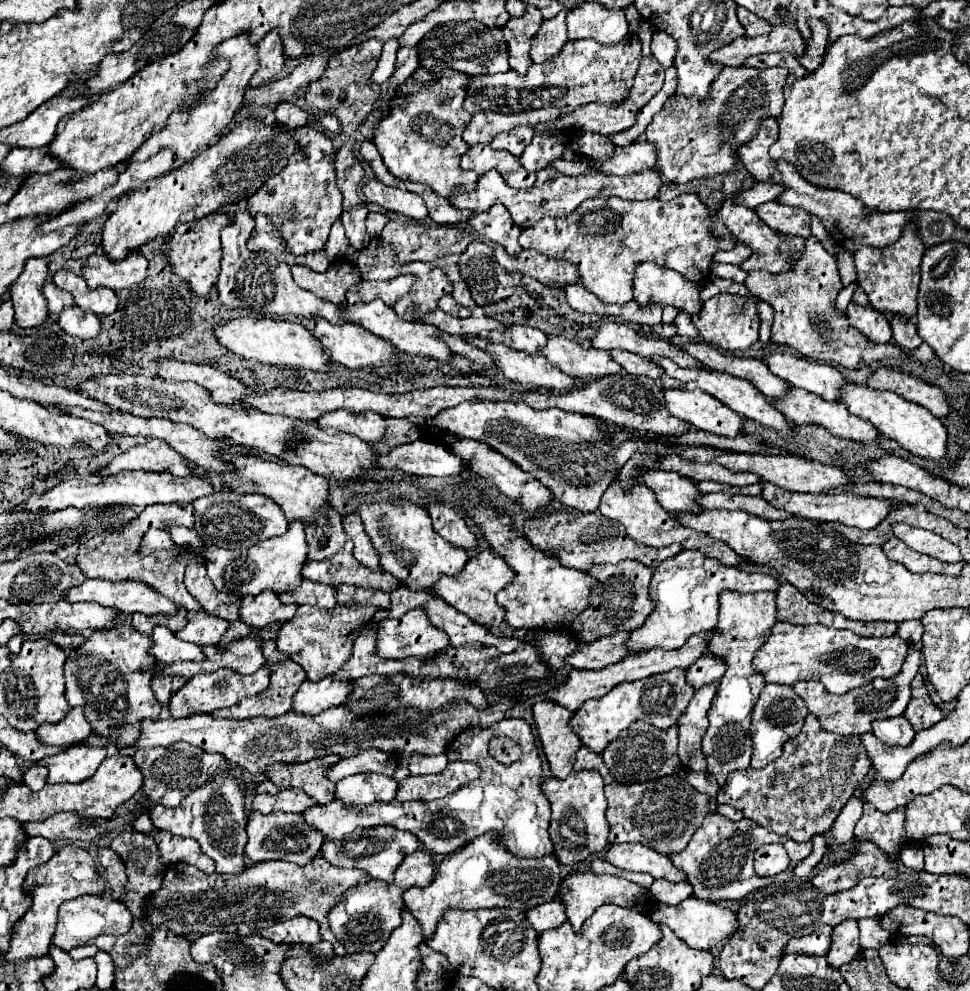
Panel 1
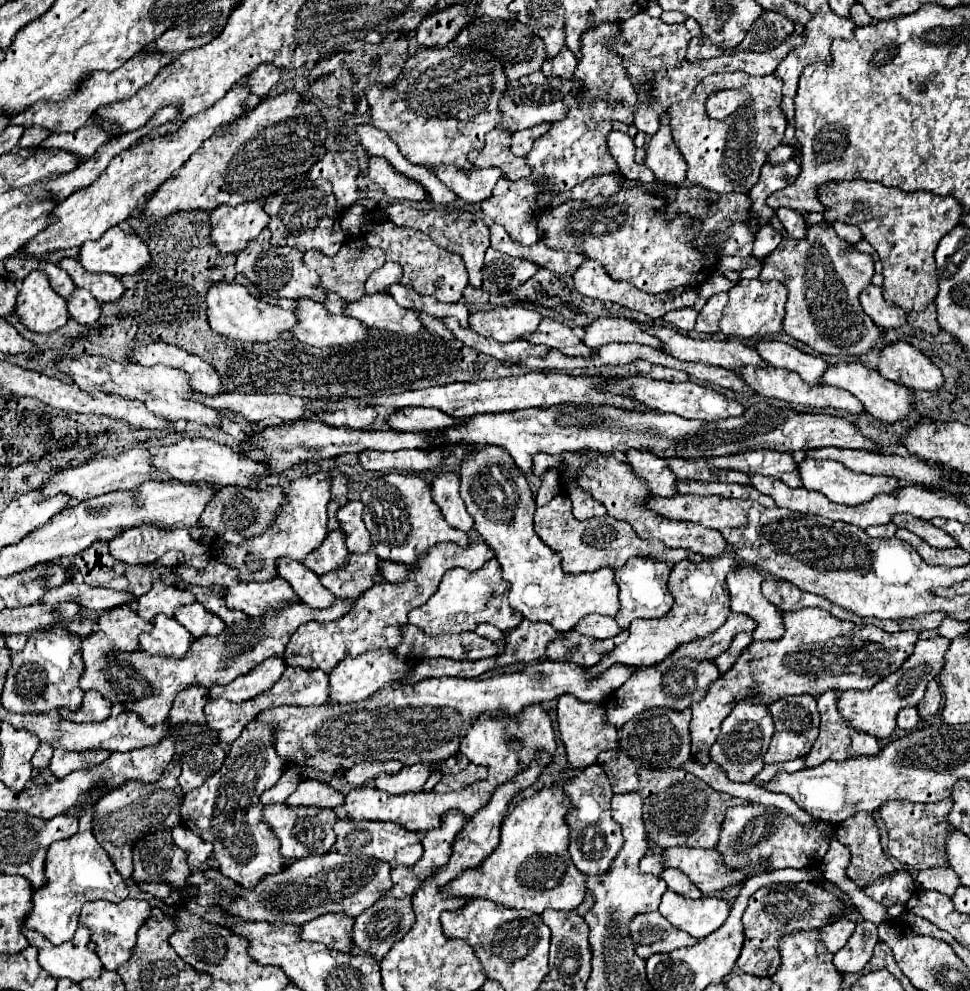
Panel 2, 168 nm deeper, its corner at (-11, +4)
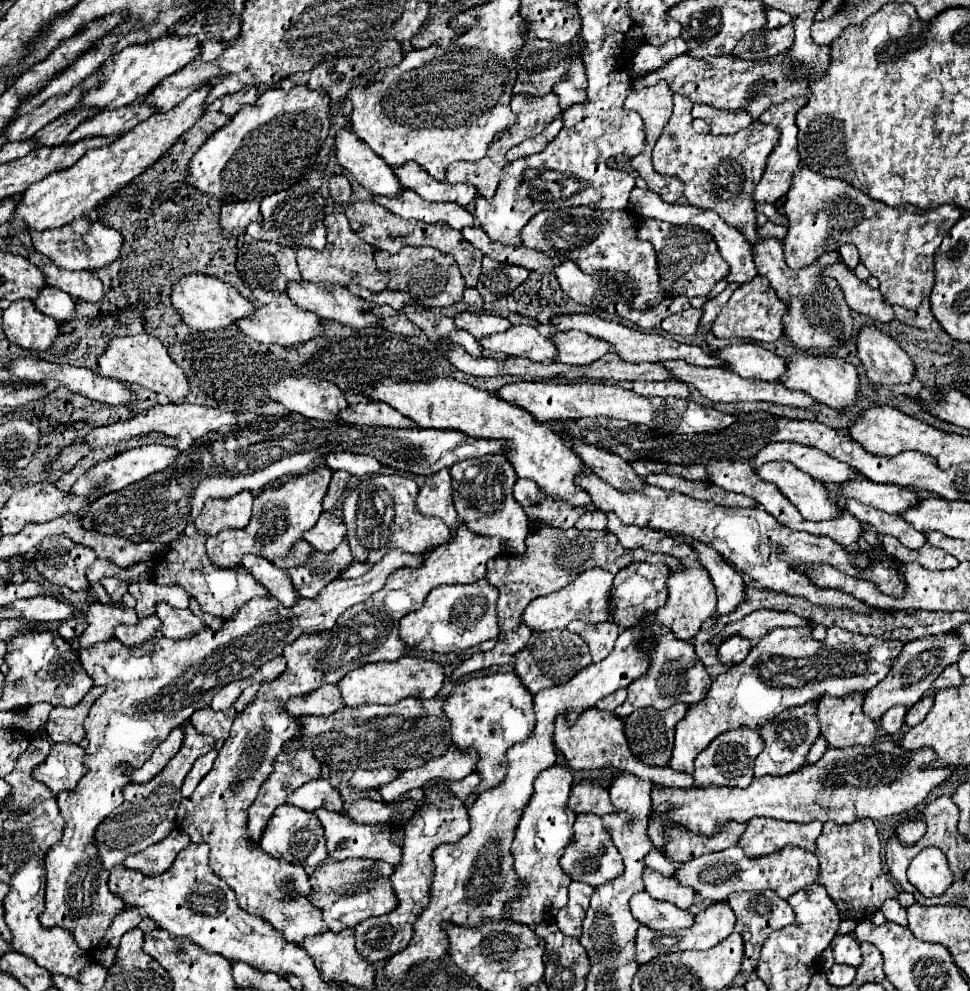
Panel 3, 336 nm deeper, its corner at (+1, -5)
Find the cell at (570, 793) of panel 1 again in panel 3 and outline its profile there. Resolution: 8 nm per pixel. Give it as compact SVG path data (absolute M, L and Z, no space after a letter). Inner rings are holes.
M578 815L576 817L574 839L566 847L566 853L560 859L560 865L570 875L572 881L582 881L582 883L588 883L592 887L600 887L600 885L616 879L624 871L620 853L614 847L612 837L604 829L604 823L602 823L602 819L598 815Z

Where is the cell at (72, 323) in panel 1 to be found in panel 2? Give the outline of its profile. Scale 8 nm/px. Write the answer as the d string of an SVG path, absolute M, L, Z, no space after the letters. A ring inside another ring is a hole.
M76 288L76 294L68 300L70 316L82 326L92 326L100 318L100 310L100 304L92 298L92 294L88 294L88 290Z

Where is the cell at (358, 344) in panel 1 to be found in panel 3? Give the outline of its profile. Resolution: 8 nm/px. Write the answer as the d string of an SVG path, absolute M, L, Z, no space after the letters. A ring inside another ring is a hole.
M286 293L276 295L272 299L272 303L258 307L252 317L240 319L240 323L236 323L236 325L238 325L238 329L242 333L246 333L248 337L252 337L252 339L256 339L260 343L266 343L266 345L270 345L270 343L300 345L300 343L310 341L314 335L322 333L320 319L310 311L300 311L300 307L296 307L296 303L292 303L292 299L288 299Z

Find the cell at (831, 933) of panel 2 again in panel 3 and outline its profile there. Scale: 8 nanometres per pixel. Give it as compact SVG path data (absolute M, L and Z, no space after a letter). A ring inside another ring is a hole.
M840 935L832 941L834 947L834 959L840 965L850 965L850 967L860 967L860 943L852 935Z

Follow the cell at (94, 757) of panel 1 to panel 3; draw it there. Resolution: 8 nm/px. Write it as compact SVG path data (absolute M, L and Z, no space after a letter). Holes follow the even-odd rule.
M72 741L54 743L50 755L34 767L32 777L46 787L50 787L54 793L68 791L76 787L76 783L84 777L86 767L82 763L84 749Z

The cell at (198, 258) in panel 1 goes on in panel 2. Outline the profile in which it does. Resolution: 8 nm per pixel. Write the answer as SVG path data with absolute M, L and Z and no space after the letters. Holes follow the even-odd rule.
M244 202L236 208L222 204L210 212L210 238L222 256L238 254L268 226L268 222L270 218L258 202Z

